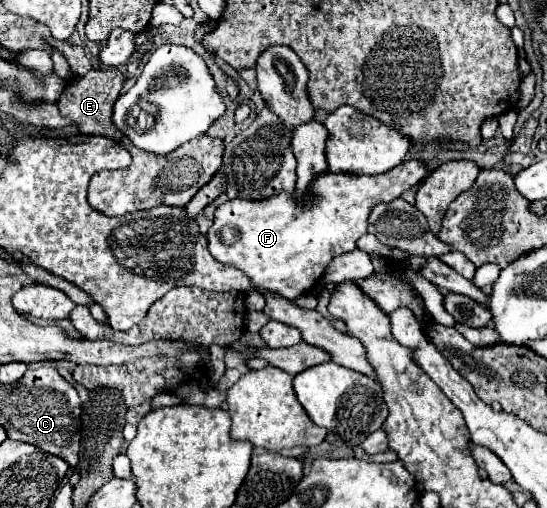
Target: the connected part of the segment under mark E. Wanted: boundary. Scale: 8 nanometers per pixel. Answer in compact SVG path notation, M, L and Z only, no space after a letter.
M112 69L112 71L89 71L86 77L74 79L70 81L70 85L64 89L64 93L58 99L58 109L62 115L70 117L80 133L84 135L106 135L114 141L122 139L122 133L112 125L110 117L112 117L112 105L118 99L122 89L122 73Z

